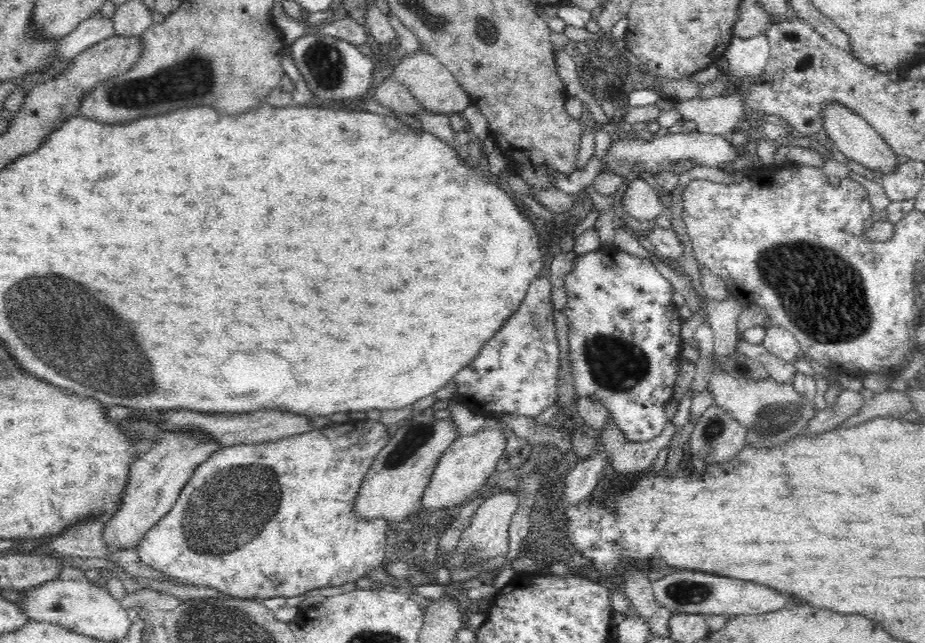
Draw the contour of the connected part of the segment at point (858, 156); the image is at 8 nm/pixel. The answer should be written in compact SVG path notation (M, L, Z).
M830 101L823 108L822 114L824 132L849 160L855 160L858 164L875 171L880 170L885 175L898 170L899 164L896 161L898 154L886 144L886 141L868 124L866 119L836 101Z

